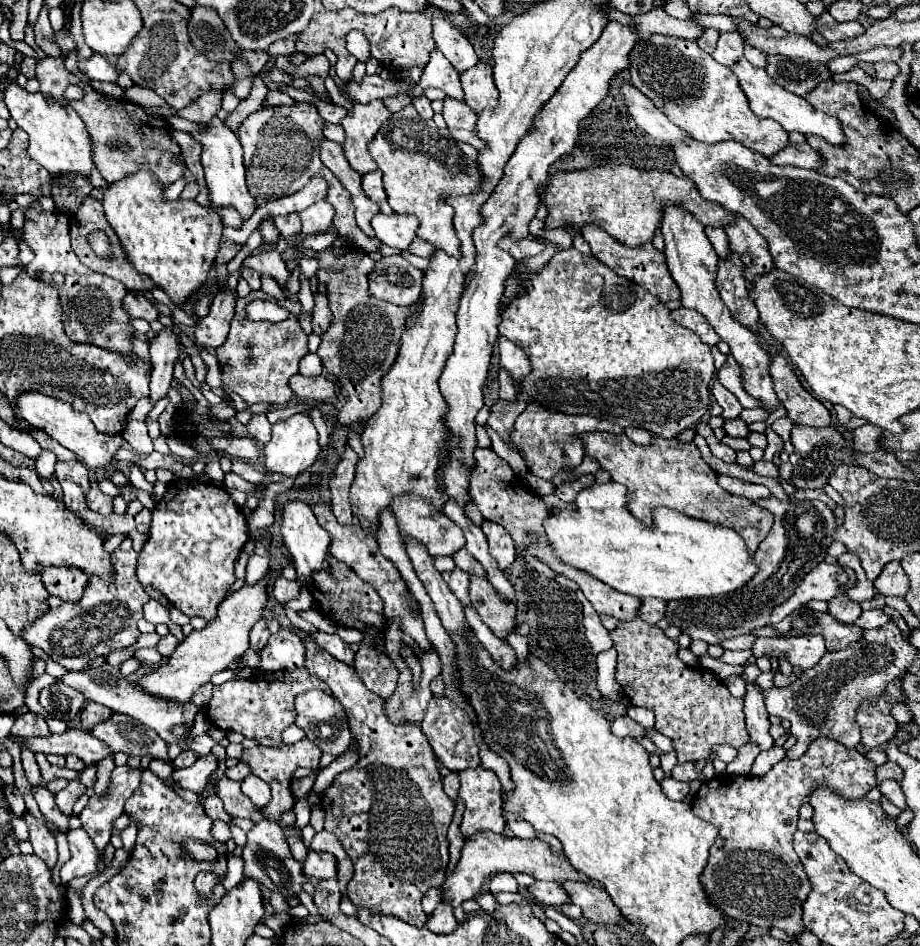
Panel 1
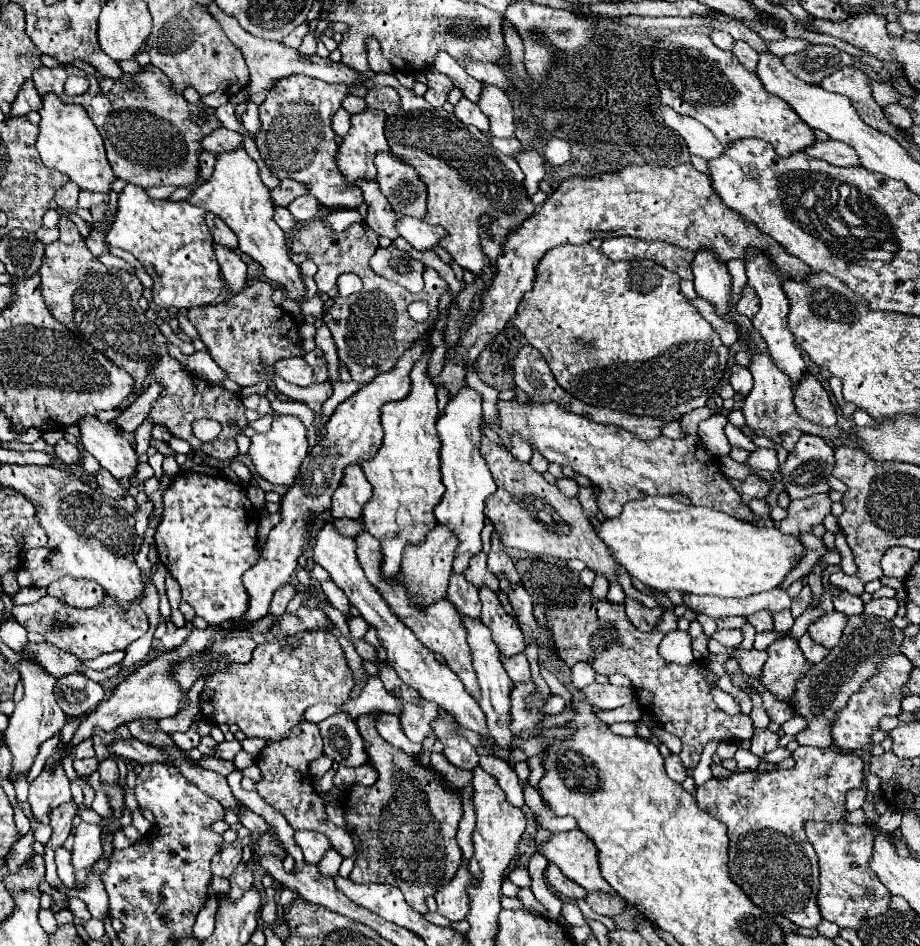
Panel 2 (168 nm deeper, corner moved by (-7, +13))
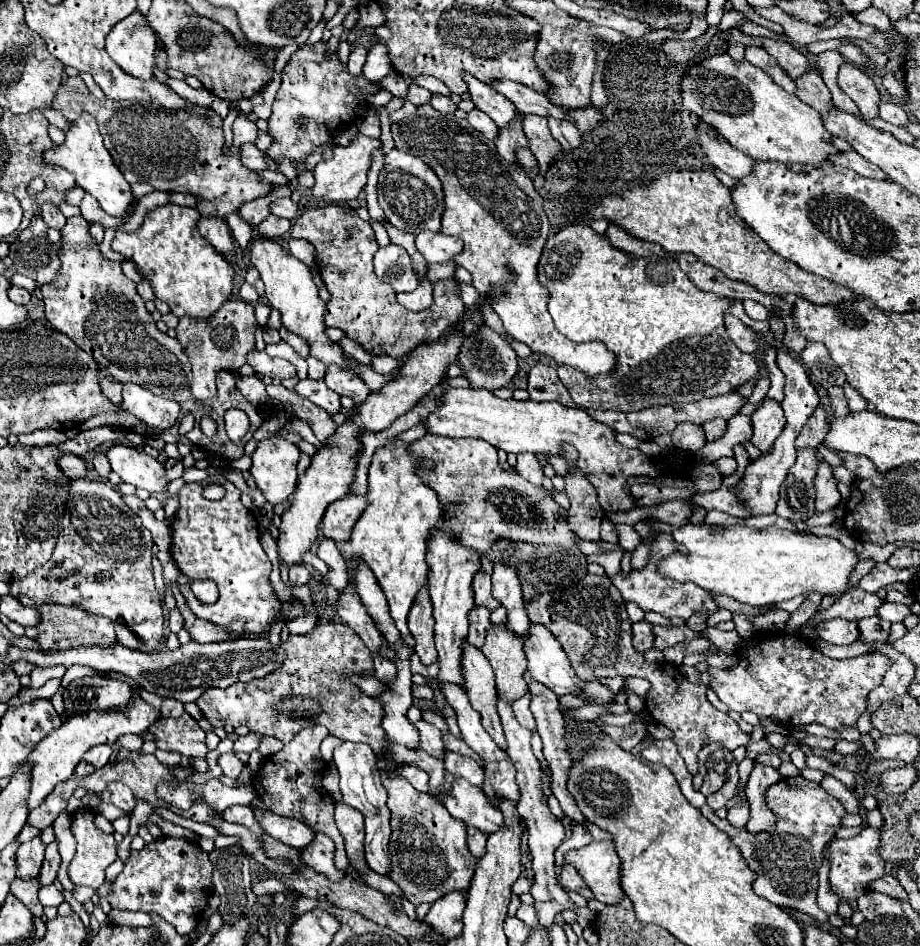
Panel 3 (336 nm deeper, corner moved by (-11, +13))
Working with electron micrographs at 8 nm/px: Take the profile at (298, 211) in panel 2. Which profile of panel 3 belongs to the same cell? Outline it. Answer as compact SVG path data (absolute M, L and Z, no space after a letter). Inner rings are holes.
M277 198L277 200L273 200L269 204L269 212L273 216L287 218L287 220L295 220L297 218L297 210L299 210L299 206L291 198Z

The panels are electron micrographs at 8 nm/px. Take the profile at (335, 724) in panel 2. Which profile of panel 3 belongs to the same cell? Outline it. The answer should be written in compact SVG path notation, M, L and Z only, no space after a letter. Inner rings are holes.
M341 742L333 754L335 766L341 774L341 792L343 802L357 808L365 816L365 858L371 870L377 874L391 874L391 858L389 858L389 838L391 826L389 818L391 812L387 808L387 790L381 784L379 770L375 770L375 754L367 744L353 744Z

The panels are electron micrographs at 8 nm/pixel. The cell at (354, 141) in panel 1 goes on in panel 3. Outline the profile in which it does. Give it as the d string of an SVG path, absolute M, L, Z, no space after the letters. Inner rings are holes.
M359 134L357 138L353 138L351 146L343 148L343 146L335 146L335 154L331 160L327 162L319 162L313 168L313 176L315 176L315 184L311 188L311 202L313 204L321 204L321 202L347 202L359 196L359 192L363 190L365 182L367 182L367 170L371 164L371 152L377 150L381 146L379 140L367 138L365 134Z

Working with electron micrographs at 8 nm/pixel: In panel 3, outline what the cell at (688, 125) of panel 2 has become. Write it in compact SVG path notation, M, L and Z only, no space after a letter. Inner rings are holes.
M697 134L697 140L705 150L707 158L715 164L715 168L729 174L731 178L741 180L753 172L753 160L747 158L747 154L735 150L729 142L707 138L707 134Z

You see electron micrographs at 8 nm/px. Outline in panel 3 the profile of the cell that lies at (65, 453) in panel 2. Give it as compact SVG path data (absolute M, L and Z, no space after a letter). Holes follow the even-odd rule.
M41 428L35 430L33 434L25 434L19 436L19 442L25 446L47 446L47 444L61 444L63 440L67 440L65 432L61 430L53 430L53 428Z

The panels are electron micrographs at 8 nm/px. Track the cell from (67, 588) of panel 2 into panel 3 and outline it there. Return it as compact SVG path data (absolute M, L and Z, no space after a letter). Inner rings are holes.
M43 604L39 606L39 634L33 638L43 650L65 650L77 646L101 646L109 648L115 644L115 628L109 618L91 618L91 614L83 614L75 610L75 606L59 606L59 604Z

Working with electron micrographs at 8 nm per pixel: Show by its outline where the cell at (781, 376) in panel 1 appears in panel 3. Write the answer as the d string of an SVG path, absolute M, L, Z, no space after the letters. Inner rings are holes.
M817 408L815 414L809 418L809 422L801 428L797 440L795 440L795 448L811 448L811 450L819 450L821 442L823 442L823 434L827 434L827 418L829 414L823 408Z

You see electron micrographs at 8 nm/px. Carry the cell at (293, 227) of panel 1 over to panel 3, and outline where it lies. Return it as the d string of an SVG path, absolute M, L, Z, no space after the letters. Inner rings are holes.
M269 216L269 218L265 218L265 220L257 226L257 232L259 232L259 236L263 236L263 238L277 238L277 236L283 236L285 232L289 232L289 228L291 228L291 222L289 222L289 220Z

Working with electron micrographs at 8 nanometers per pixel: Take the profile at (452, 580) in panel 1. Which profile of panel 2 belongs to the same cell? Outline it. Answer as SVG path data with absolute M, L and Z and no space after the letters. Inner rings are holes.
M451 574L449 580L449 590L447 590L447 600L457 608L463 610L463 614L467 616L479 616L481 610L481 600L479 600L479 592L475 586L471 586L471 582L465 580L463 574Z

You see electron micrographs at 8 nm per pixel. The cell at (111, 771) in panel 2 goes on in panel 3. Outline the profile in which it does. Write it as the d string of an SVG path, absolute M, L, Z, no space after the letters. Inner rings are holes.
M111 782L111 786L107 786L107 790L101 796L103 802L115 804L117 808L121 808L125 814L131 814L135 810L135 796L131 794L131 790L119 782Z

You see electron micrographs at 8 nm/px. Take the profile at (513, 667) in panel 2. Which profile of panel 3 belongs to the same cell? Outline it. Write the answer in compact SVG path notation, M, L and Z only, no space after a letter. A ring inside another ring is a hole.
M525 674L525 682L527 682L527 686L529 686L529 694L533 696L531 698L531 712L533 712L533 716L535 716L535 722L537 722L537 732L539 732L539 736L541 736L541 740L543 740L543 754L545 754L545 758L547 758L547 762L549 762L549 768L551 768L551 772L553 772L553 784L551 784L551 790L553 790L553 794L557 796L557 800L559 800L559 804L561 804L561 810L565 812L565 816L567 818L571 818L571 820L575 820L575 822L587 822L585 820L585 816L581 814L581 810L577 810L577 804L575 804L575 800L573 800L573 796L569 794L569 790L567 790L567 778L569 778L569 768L571 768L571 756L569 756L569 752L565 752L565 742L563 742L563 734L565 734L565 720L563 720L563 712L559 710L559 702L557 702L557 696L551 692L551 690L547 690L547 686L543 686L543 684L539 684L539 682L535 682L529 674Z

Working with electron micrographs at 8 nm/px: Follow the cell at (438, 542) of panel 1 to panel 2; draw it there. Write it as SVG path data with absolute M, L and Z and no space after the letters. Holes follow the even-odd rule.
M435 522L435 526L427 532L427 536L421 544L407 544L405 546L401 574L403 574L403 580L409 588L409 594L413 596L413 602L425 606L425 604L445 598L449 576L451 576L451 562L455 558L457 546L459 546L459 540L455 538L455 534L451 534L449 526L441 526L439 522Z

